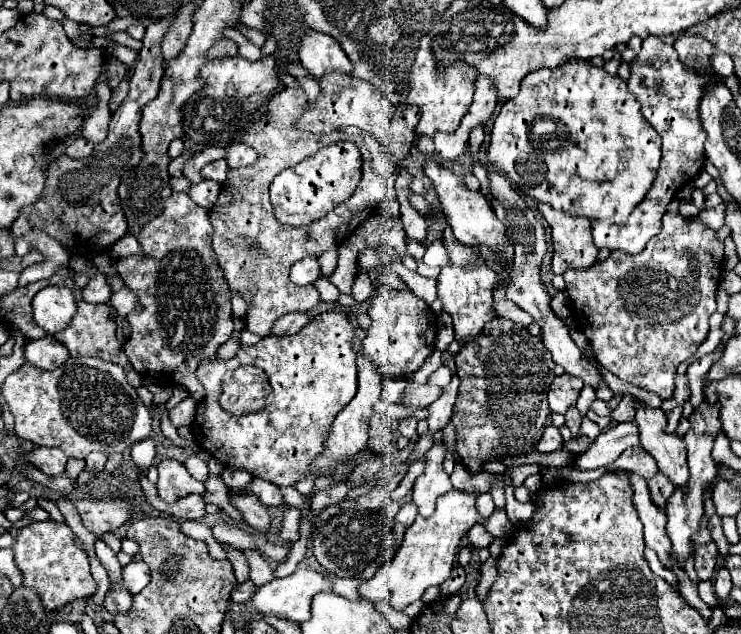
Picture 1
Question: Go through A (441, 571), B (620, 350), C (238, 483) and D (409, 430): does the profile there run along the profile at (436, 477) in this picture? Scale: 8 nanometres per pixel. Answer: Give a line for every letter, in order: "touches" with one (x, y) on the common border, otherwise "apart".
A: touches (435, 504)
B: apart
C: apart
D: apart

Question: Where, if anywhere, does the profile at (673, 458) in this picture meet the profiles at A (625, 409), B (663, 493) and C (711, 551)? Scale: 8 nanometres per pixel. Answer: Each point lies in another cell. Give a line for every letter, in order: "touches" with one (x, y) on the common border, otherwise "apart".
A: touches (636, 411)
B: touches (668, 479)
C: apart

